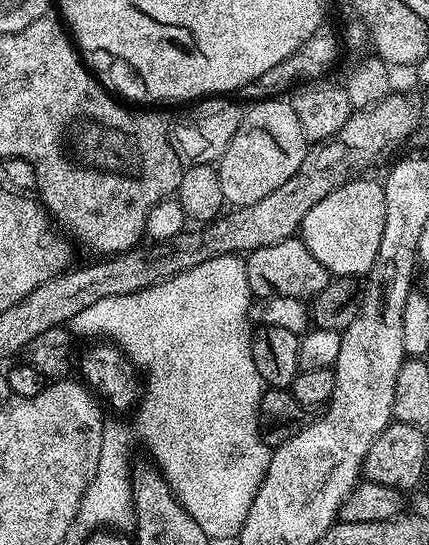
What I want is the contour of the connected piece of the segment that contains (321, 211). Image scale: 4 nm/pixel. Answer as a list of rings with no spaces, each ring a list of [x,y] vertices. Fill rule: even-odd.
[[[354,178],[342,188],[336,188],[323,202],[315,202],[307,210],[299,229],[299,239],[323,262],[334,277],[364,277],[379,254],[379,242],[383,242],[383,214],[385,213],[385,185],[373,180]]]

